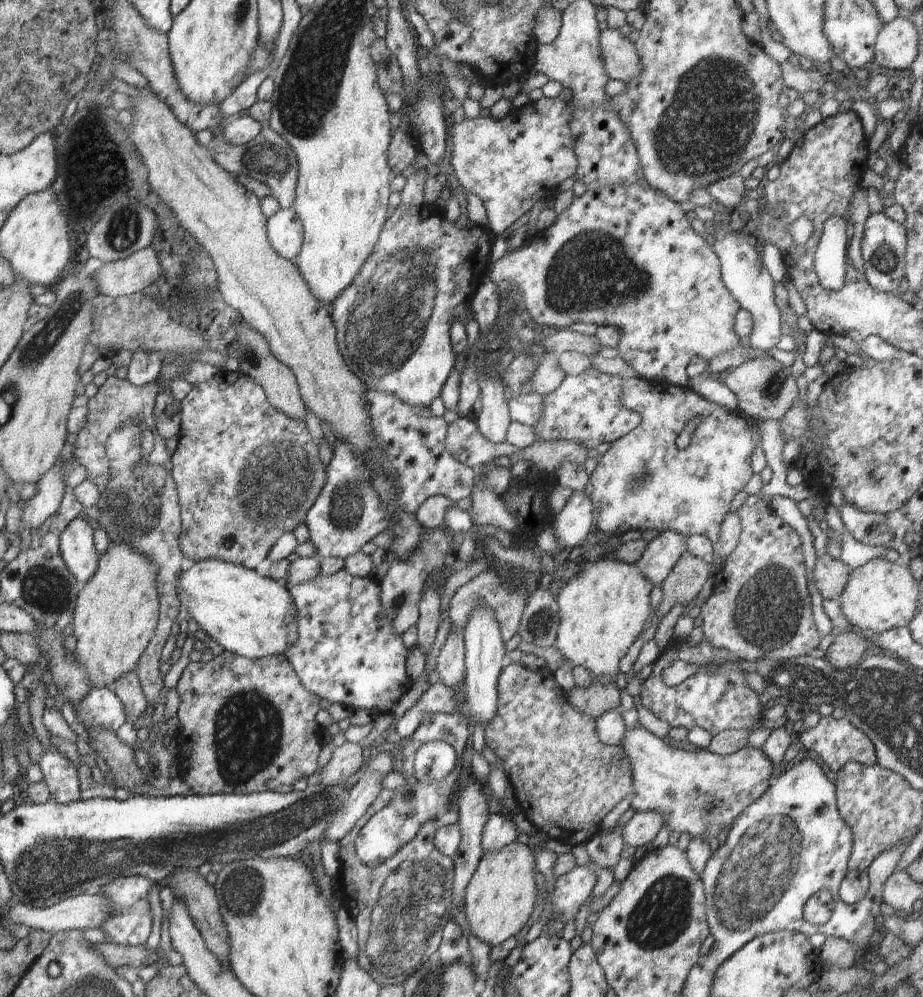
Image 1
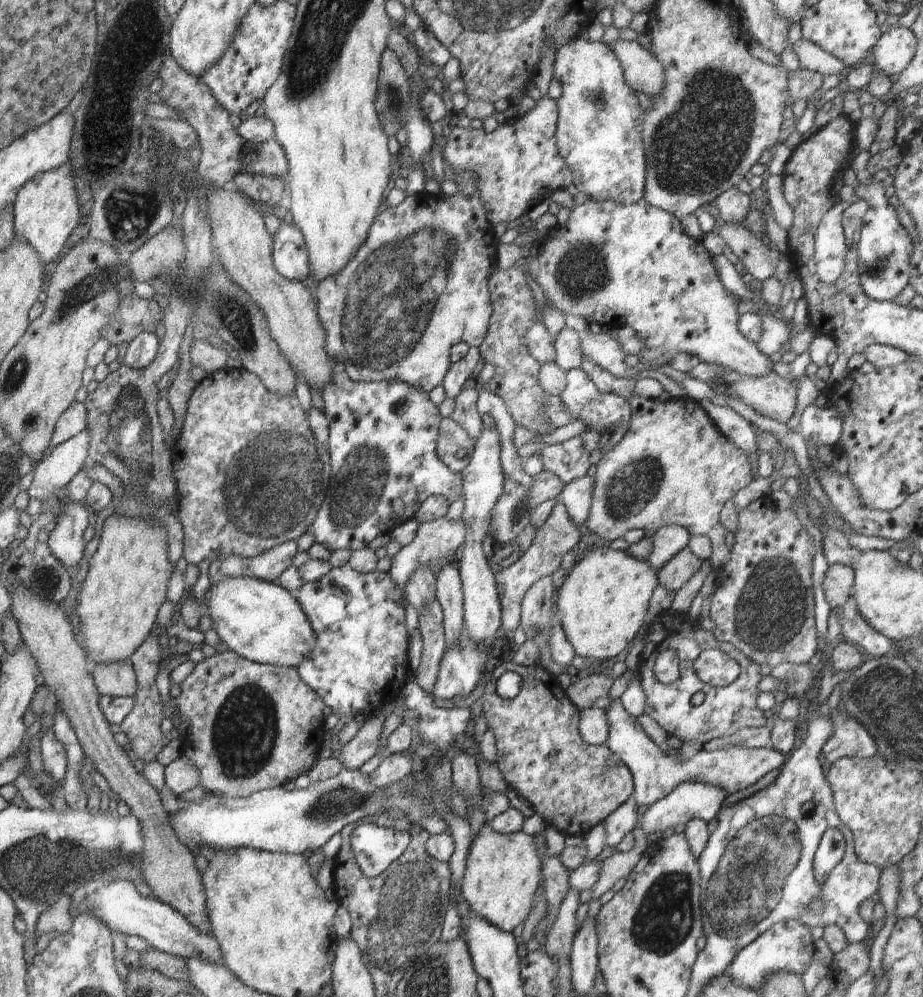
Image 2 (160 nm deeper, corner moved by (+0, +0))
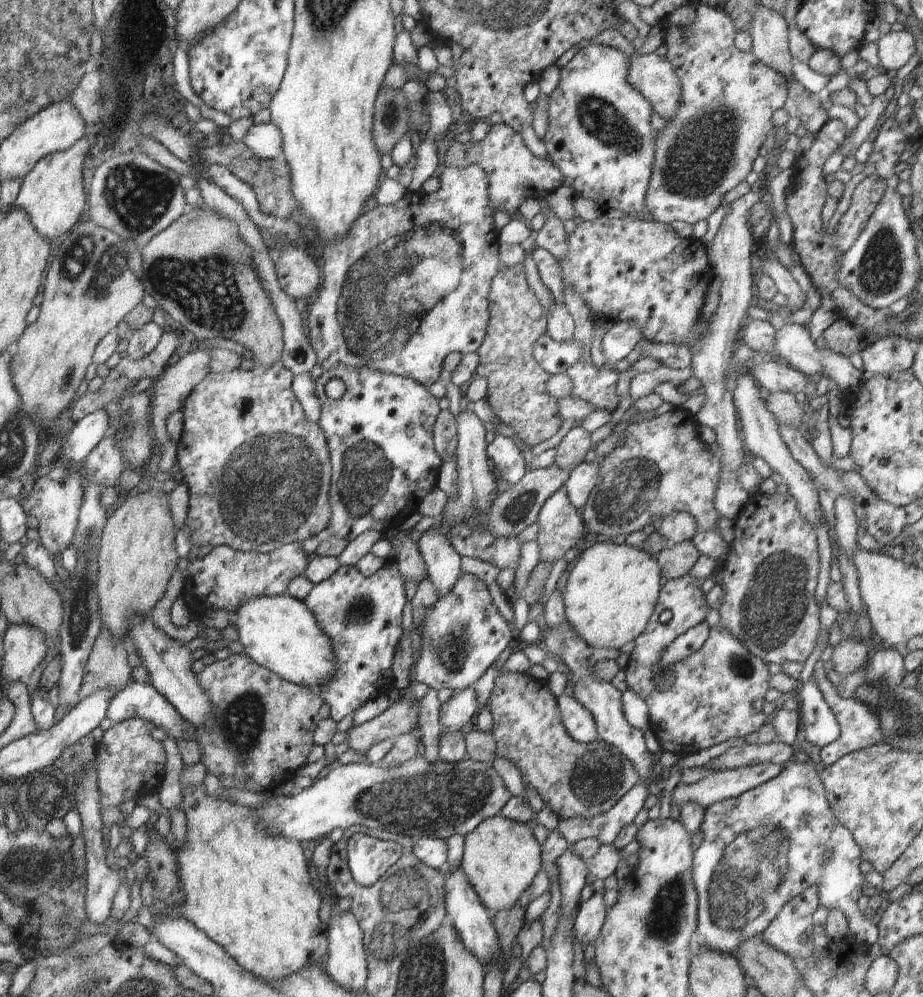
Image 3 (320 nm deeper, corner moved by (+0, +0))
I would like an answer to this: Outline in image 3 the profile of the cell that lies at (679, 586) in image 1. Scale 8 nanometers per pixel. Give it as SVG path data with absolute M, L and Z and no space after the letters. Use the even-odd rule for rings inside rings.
M686 540L676 546L665 547L657 554L655 560L660 566L661 576L676 580L690 574L700 556L692 540Z

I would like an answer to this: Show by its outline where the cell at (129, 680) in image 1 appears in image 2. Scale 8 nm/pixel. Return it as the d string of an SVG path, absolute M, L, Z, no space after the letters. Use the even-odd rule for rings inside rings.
M131 660L121 662L98 663L91 676L99 695L110 697L135 696L137 692L137 677L131 666Z

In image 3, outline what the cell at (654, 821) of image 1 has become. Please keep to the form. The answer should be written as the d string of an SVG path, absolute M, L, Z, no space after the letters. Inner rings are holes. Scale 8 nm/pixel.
M760 764L758 766L746 766L746 768L736 768L734 770L718 771L716 774L710 774L695 783L684 783L680 780L674 787L671 795L672 806L677 806L681 811L684 804L688 802L694 802L698 804L700 808L706 810L710 808L712 804L722 802L722 800L728 800L742 796L744 792L748 792L765 784L768 780L772 780L780 774L782 766L778 764Z

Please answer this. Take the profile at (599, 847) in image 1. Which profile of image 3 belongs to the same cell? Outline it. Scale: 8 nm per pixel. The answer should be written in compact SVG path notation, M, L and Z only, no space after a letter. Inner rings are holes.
M637 783L611 810L599 816L560 819L558 832L564 836L569 845L580 840L596 838L601 845L613 845L620 830L636 820L650 791Z

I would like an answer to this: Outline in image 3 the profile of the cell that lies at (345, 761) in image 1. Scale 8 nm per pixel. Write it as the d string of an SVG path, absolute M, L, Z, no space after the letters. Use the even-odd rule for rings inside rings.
M402 697L380 716L350 729L347 740L349 750L354 754L366 756L366 752L374 744L410 735L418 728L418 710L419 704L416 699Z

